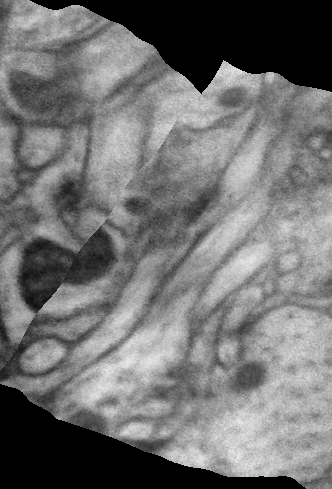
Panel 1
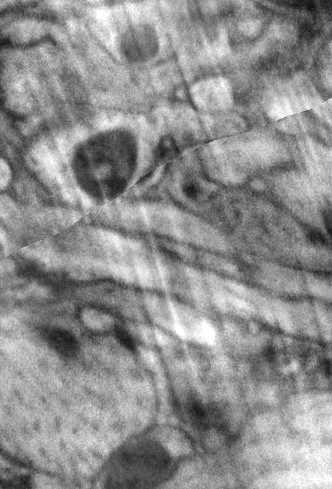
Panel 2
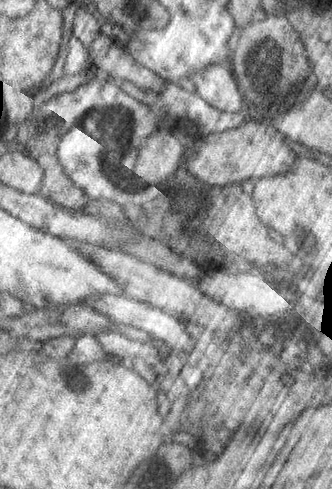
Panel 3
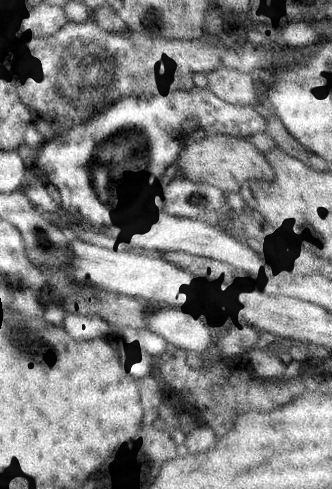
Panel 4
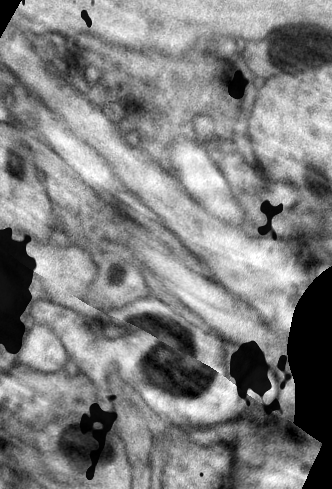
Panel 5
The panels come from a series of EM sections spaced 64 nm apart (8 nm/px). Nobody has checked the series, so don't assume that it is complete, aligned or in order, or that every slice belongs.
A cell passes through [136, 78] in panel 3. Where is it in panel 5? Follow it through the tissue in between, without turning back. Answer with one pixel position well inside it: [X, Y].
[131, 429]

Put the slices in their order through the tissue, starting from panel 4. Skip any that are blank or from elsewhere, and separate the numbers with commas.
4, 2, 5, 1, 3

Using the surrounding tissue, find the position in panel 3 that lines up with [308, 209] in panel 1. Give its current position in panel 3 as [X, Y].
[248, 372]

